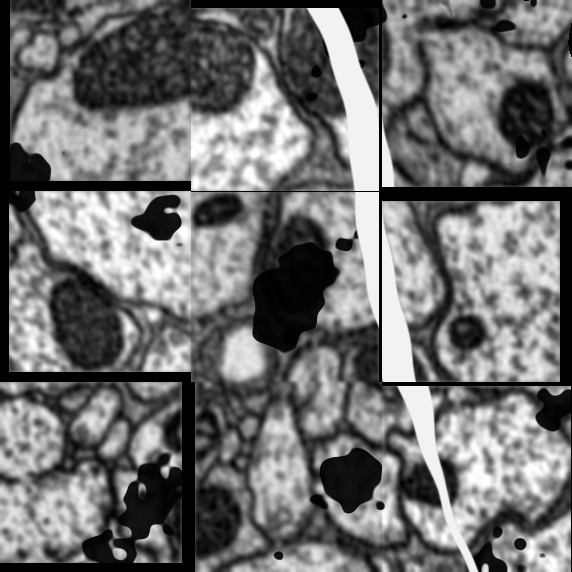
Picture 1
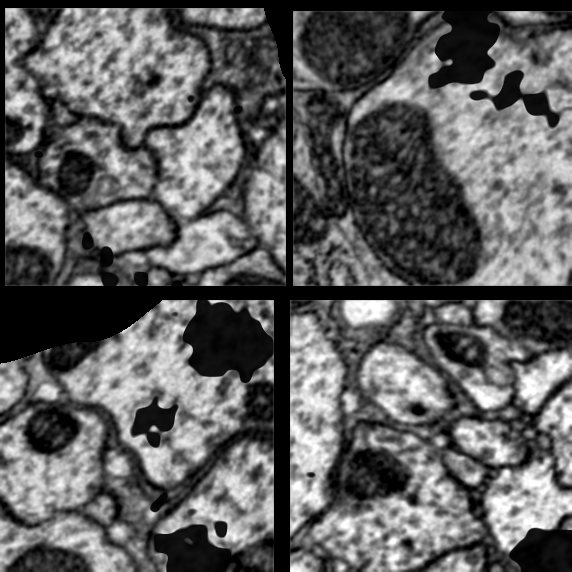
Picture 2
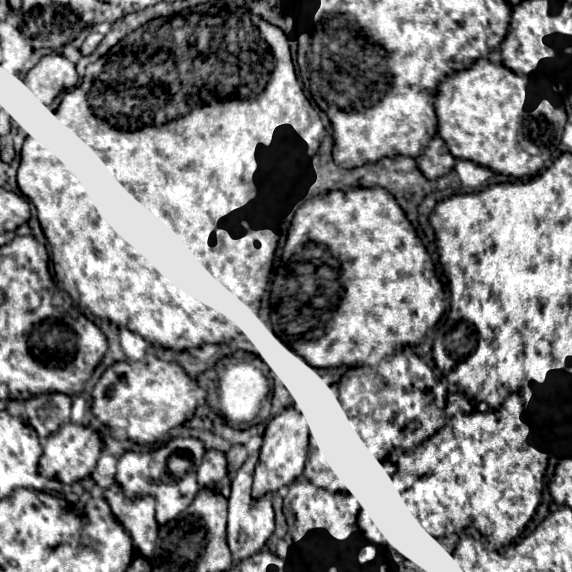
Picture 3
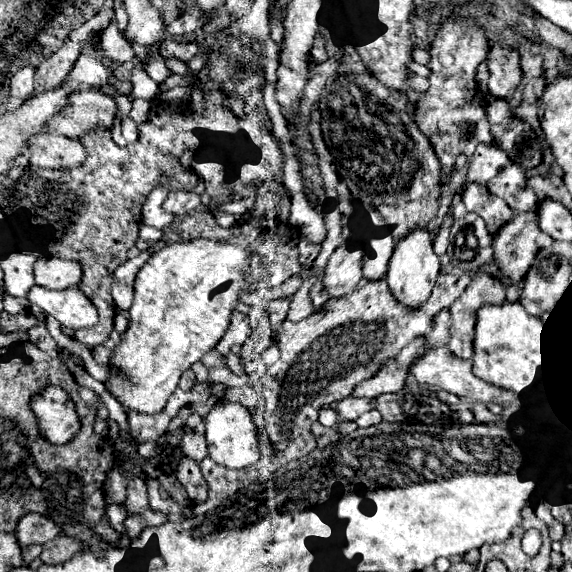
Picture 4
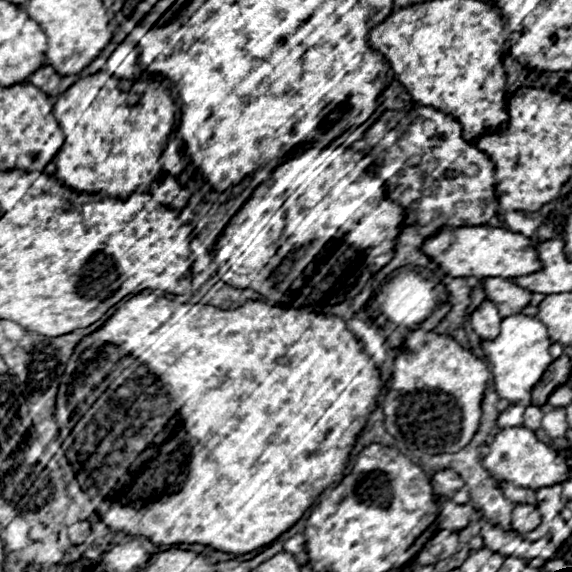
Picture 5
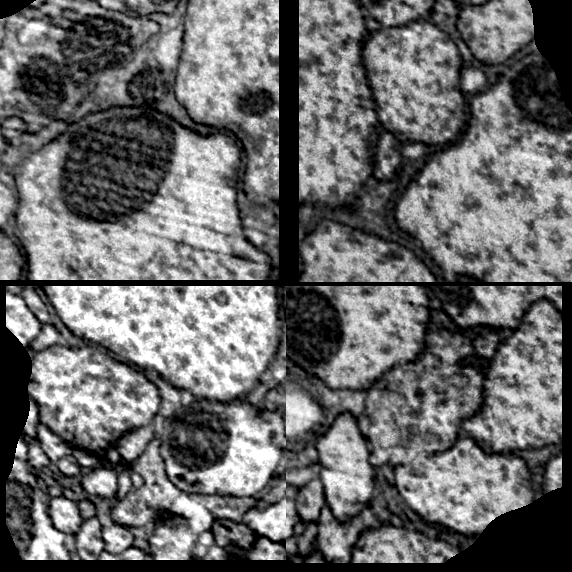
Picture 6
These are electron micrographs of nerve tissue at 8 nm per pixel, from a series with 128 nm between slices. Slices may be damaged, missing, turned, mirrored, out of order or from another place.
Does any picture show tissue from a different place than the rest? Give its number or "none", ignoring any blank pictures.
4

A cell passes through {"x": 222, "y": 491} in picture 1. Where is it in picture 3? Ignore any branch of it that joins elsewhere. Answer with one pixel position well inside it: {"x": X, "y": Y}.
{"x": 195, "y": 545}

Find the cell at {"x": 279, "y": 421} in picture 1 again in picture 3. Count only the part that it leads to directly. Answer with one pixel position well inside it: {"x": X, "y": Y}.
{"x": 257, "y": 517}

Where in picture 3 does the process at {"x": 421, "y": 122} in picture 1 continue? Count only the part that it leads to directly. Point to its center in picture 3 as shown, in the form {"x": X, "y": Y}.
{"x": 437, "y": 162}

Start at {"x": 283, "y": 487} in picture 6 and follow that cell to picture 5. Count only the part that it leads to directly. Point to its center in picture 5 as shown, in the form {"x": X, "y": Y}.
{"x": 487, "y": 323}

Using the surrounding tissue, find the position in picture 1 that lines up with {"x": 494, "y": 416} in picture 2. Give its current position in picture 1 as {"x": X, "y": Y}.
{"x": 111, "y": 443}

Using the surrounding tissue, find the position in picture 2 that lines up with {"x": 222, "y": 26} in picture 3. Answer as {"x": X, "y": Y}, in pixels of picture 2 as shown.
{"x": 376, "y": 177}

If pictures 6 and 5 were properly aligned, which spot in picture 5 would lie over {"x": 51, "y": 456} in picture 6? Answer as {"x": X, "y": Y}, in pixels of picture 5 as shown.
{"x": 419, "y": 565}

